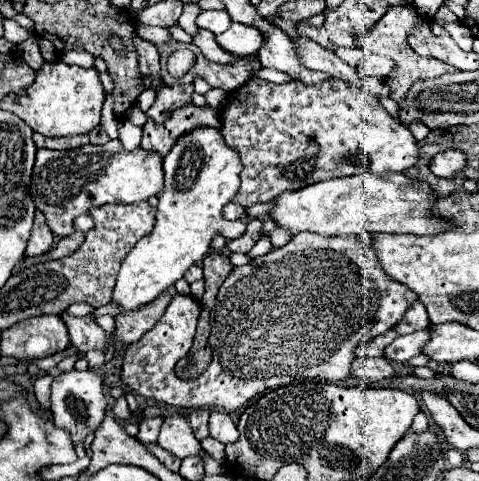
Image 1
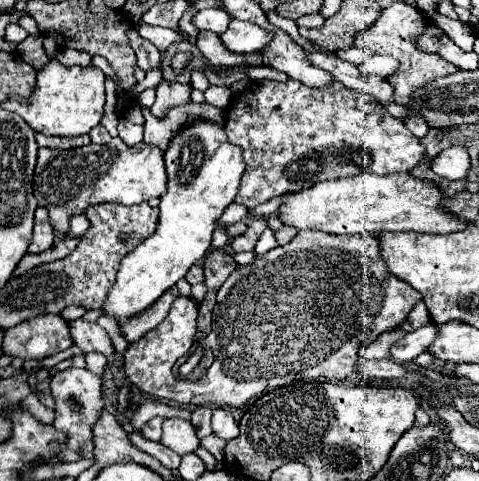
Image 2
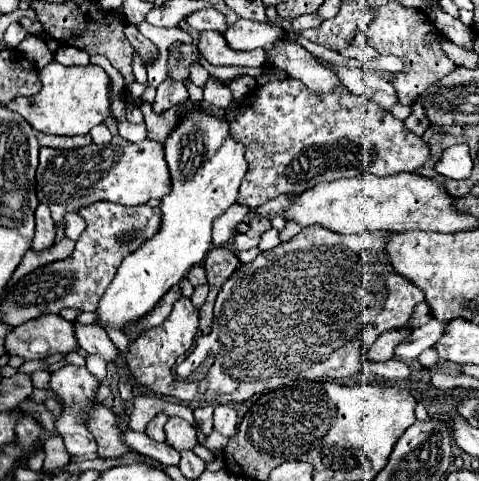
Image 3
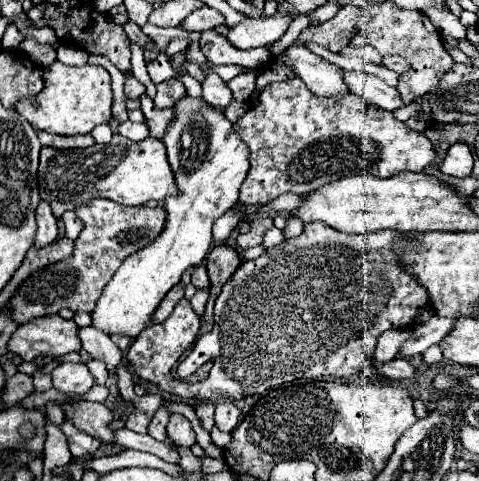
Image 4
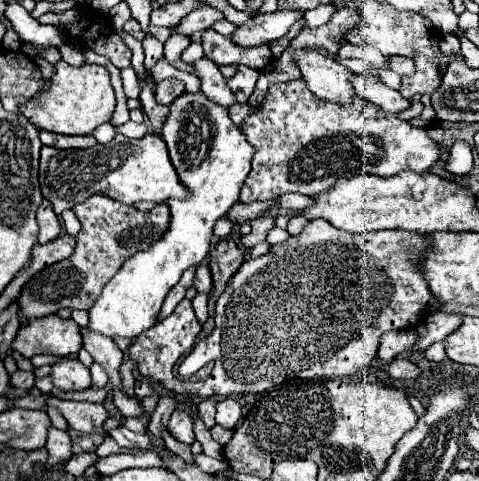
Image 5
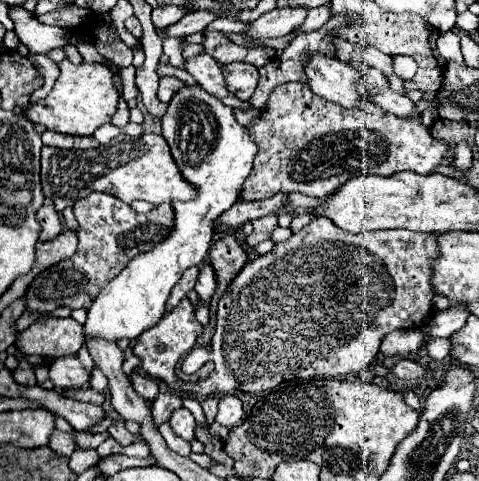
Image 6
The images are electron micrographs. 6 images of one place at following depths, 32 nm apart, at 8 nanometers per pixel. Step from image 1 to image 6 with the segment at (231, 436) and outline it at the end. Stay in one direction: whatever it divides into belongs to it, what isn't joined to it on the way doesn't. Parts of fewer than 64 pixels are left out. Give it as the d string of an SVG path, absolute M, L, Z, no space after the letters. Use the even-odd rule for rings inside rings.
M226 394L220 404L218 404L218 414L216 414L216 422L220 422L226 428L232 428L238 424L238 420L242 418L242 402L240 398Z

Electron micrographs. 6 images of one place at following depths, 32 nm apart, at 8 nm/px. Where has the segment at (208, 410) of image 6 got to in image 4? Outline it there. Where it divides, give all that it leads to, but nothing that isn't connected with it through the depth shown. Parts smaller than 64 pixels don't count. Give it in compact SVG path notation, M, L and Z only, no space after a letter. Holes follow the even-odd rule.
M202 402L196 406L196 416L202 422L204 430L212 430L214 428L214 404L212 402Z

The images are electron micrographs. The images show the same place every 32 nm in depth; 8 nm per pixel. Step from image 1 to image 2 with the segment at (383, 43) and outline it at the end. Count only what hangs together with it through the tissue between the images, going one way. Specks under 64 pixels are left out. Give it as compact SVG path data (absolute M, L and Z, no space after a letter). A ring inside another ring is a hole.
M396 2L396 4L388 6L388 8L384 8L382 16L376 20L376 24L370 30L366 30L360 38L356 38L356 46L364 46L364 48L361 47L360 49L367 49L368 57L375 54L390 54L400 62L400 68L392 76L388 76L390 77L388 82L394 88L394 102L398 102L398 104L406 104L410 100L412 84L422 84L422 80L436 80L440 76L456 72L456 68L450 62L442 60L440 56L424 54L424 52L414 48L414 36L418 36L422 32L422 26L424 26L424 18L422 18L420 10L416 10L414 6Z

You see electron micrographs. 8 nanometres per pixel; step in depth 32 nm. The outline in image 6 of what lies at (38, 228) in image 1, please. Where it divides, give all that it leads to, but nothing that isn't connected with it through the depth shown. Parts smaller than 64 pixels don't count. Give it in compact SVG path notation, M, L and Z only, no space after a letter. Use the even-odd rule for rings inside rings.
M50 198L44 200L44 204L40 206L38 214L36 214L42 230L40 230L40 240L54 240L60 232L62 232L62 224L60 224L60 214L54 210L54 204Z

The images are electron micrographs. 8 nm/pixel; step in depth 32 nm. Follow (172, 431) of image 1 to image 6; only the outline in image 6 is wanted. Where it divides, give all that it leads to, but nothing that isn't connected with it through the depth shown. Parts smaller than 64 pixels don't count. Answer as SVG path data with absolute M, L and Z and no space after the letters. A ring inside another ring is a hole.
M178 408L172 412L172 418L170 418L170 428L186 442L192 442L194 440L194 426L196 426L196 420L192 416L190 410L186 408Z

